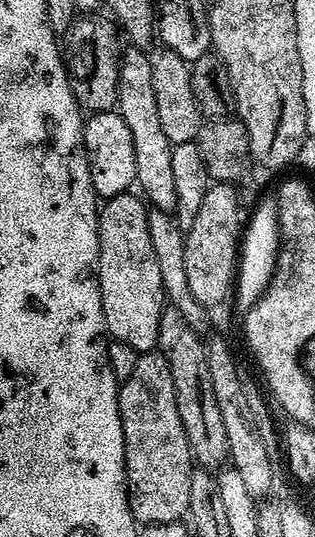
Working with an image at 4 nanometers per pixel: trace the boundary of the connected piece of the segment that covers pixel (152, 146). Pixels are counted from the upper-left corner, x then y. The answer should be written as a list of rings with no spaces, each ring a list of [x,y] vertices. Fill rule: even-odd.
[[[126,47],[121,50],[116,111],[122,116],[124,123],[128,123],[128,131],[132,131],[132,144],[136,146],[136,185],[141,196],[153,208],[173,214],[176,207],[176,182],[172,176],[174,146],[168,135],[164,135],[164,127],[160,124],[156,90],[152,88],[152,63],[141,49]]]

